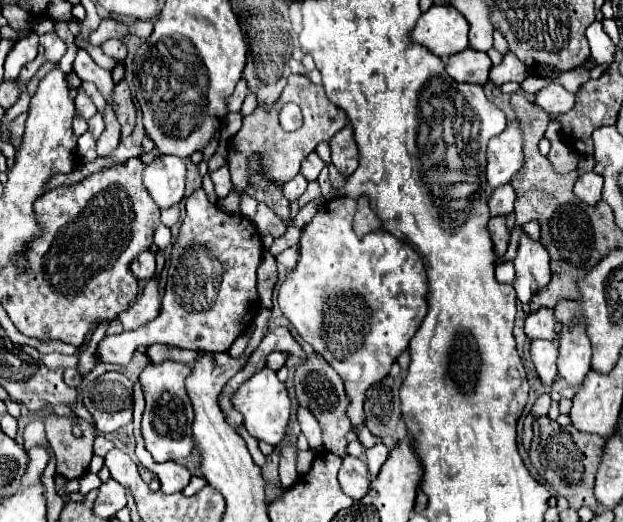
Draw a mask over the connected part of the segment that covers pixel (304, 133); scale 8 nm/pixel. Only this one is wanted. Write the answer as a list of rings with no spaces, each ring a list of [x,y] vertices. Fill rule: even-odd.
[[[290,75],[288,85],[284,87],[280,99],[272,107],[266,107],[264,103],[258,105],[250,115],[244,117],[242,129],[236,133],[236,137],[230,139],[228,167],[232,173],[232,183],[240,191],[244,191],[248,187],[248,159],[252,155],[260,155],[260,173],[264,177],[268,177],[268,181],[272,181],[276,185],[290,181],[294,175],[298,175],[302,159],[306,155],[310,155],[320,141],[332,139],[334,133],[338,133],[346,123],[348,123],[346,113],[340,107],[336,107],[332,101],[328,101],[322,87],[314,85],[306,75]],[[290,101],[300,105],[304,123],[298,131],[288,133],[278,123],[278,111],[284,103],[290,103]],[[230,159],[232,159],[232,163],[230,163]]]

